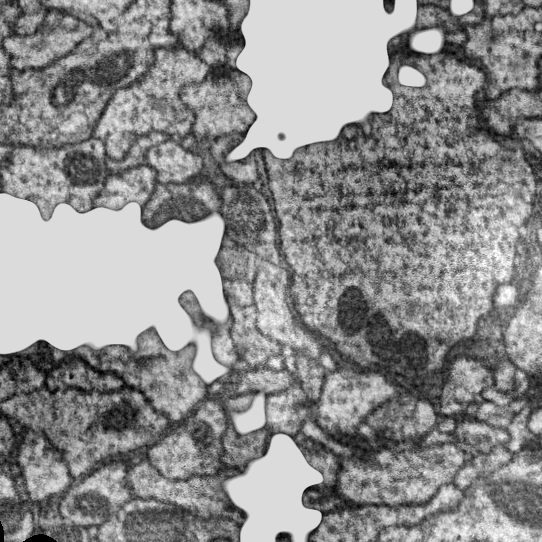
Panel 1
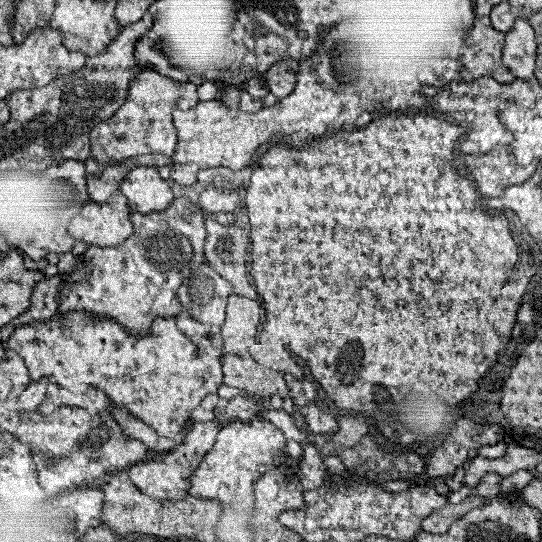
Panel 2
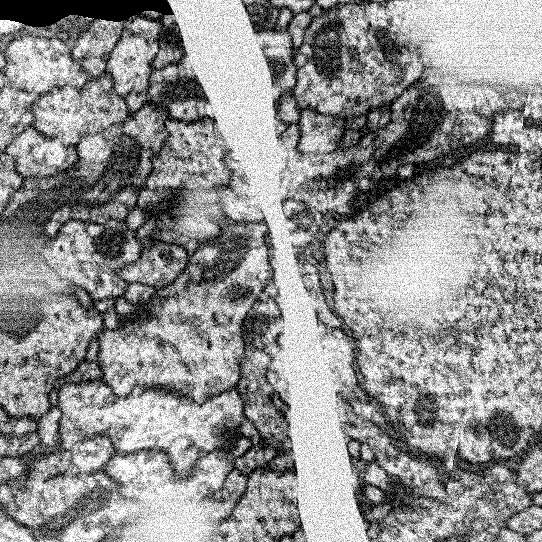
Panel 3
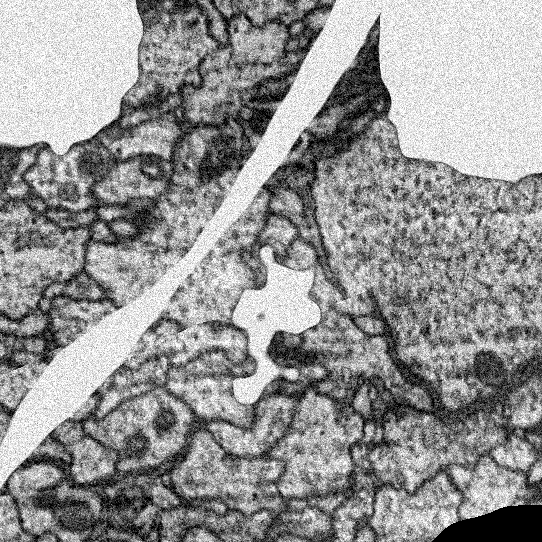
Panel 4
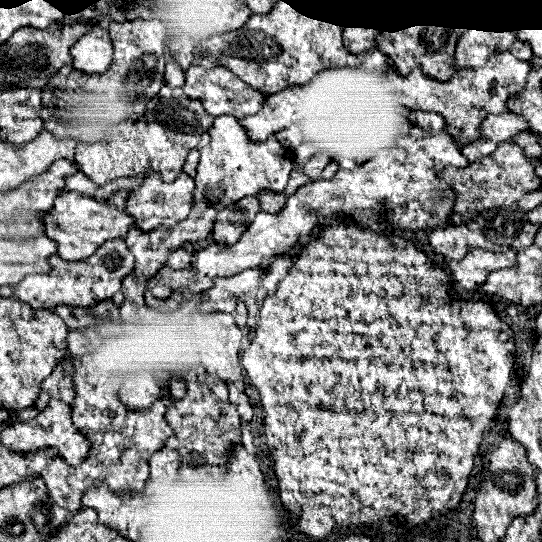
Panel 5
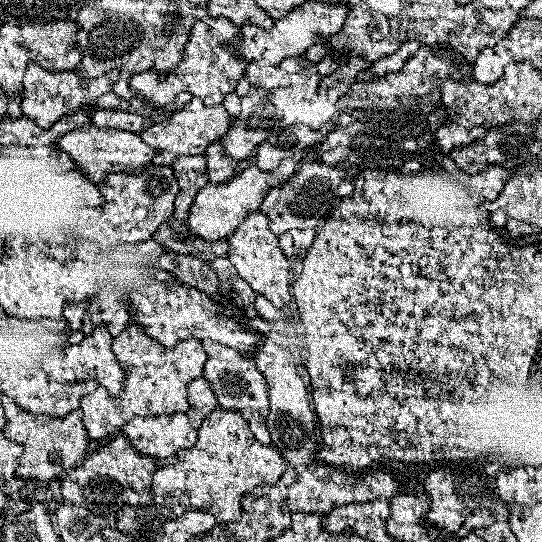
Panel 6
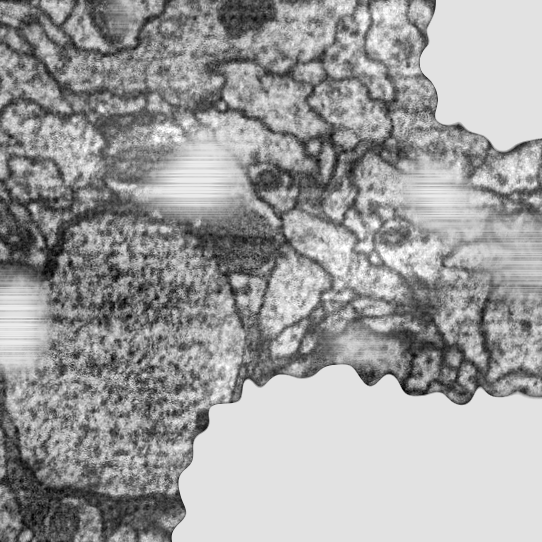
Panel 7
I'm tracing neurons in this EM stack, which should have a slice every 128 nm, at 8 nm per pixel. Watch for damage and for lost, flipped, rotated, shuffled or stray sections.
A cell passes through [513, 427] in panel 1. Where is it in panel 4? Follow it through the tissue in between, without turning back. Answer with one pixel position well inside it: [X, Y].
[539, 472]

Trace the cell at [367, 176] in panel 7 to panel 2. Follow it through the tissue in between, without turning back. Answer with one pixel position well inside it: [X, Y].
[345, 77]

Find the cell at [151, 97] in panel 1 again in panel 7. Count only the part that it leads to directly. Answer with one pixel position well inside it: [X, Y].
[343, 105]

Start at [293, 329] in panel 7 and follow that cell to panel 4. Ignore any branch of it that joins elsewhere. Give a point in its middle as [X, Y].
[371, 324]

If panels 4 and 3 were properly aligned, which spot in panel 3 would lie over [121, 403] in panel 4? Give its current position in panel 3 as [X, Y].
[35, 488]

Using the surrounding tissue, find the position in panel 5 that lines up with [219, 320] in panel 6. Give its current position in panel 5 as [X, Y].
[174, 393]

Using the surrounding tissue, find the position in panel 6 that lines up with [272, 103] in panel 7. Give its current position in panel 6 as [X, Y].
[264, 49]

